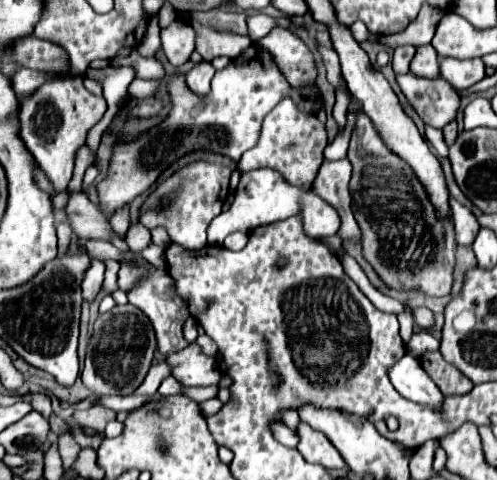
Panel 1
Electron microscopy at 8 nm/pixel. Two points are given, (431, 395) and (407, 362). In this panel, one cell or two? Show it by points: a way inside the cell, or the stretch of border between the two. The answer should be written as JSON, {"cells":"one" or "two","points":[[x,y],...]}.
{"cells":"one","points":[[432,393]]}

